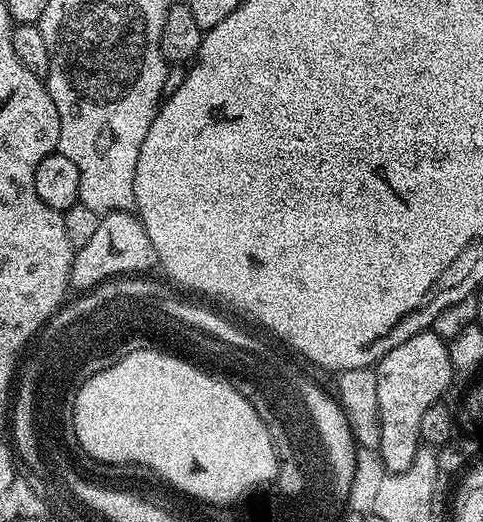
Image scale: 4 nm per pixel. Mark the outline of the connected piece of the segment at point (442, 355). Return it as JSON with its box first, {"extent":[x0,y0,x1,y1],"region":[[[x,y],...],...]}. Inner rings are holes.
{"extent":[376,332,456,471],"region":[[[433,332],[412,336],[384,355],[376,364],[376,371],[380,426],[377,454],[387,471],[404,471],[412,464],[422,442],[420,420],[424,412],[442,398],[441,394],[449,388],[450,381],[456,378],[447,339]]]}

